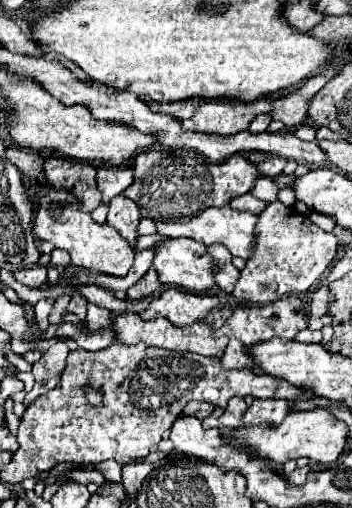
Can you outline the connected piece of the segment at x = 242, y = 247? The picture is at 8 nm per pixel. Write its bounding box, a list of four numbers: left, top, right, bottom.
[156,205,258,261]

